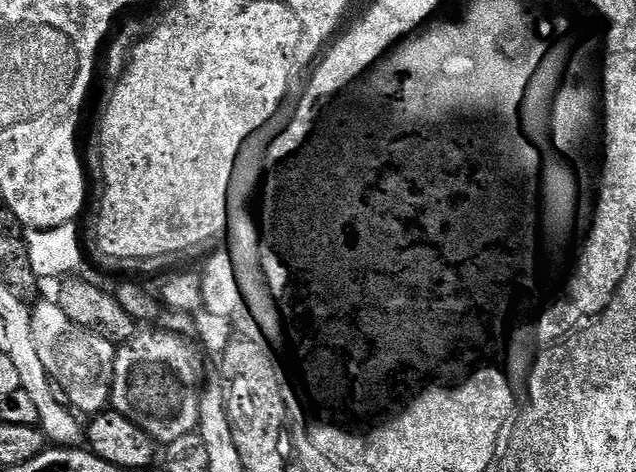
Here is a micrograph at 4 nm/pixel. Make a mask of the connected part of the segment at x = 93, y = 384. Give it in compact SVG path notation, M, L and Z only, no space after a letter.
M38 302L32 305L30 320L35 350L60 395L78 413L96 414L106 411L111 404L115 346L71 322L71 318L67 318L67 314L63 314L63 310L55 302Z

